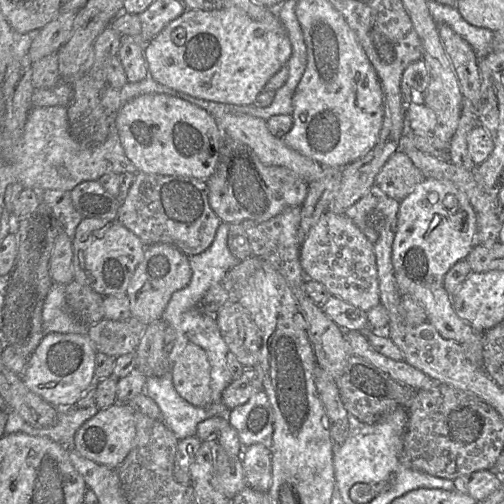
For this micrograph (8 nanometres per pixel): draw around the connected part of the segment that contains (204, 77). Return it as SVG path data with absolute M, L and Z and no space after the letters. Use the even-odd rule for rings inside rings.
M216 7L215 9L209 11L187 9L181 16L170 22L156 37L154 37L144 46L144 55L147 62L149 75L157 83L201 100L230 105L254 104L257 96L263 91L263 88L265 87L267 82L284 65L287 65L291 54L292 45L290 39L276 13L272 14L271 16L267 16L263 21L256 21L251 19L245 12L235 7Z

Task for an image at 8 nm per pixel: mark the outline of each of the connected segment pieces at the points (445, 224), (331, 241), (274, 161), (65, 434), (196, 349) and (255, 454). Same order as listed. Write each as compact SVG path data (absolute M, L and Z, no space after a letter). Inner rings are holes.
M425 178L400 201L392 244L392 264L399 292L414 296L425 308L427 320L439 334L459 344L470 340L476 331L456 314L452 295L444 288L443 280L452 266L466 259L475 244L476 232L477 214L466 194L452 182ZM448 194L456 198L456 205L449 209L443 203ZM436 214L441 220L435 227L430 227Z
M324 212L301 245L300 262L307 279L322 283L332 296L367 312L380 304L373 245L345 214Z
M228 114L215 119L218 121L221 131L227 139L247 145L263 164L286 167L295 172L308 184L323 175L324 166L293 150L284 143L283 139L278 139L272 135L267 128L266 120L246 114Z
M95 405L81 409L72 406L57 406L56 423L51 427L36 428L26 423L15 411L7 410L10 418L8 426L21 429L31 435L53 438L54 442L66 448L72 448L76 431L98 411Z
M189 343L172 364L173 385L191 405L206 407L211 401L211 366L203 348Z
M261 443L243 448L239 457L246 484L258 491L268 492L272 482L272 453Z

